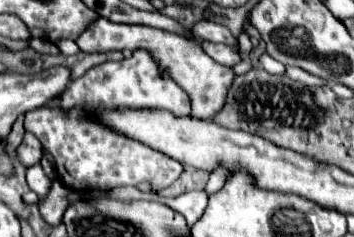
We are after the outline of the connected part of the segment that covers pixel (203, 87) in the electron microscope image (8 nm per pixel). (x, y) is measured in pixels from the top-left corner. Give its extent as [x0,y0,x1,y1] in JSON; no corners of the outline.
[77,17,235,119]

